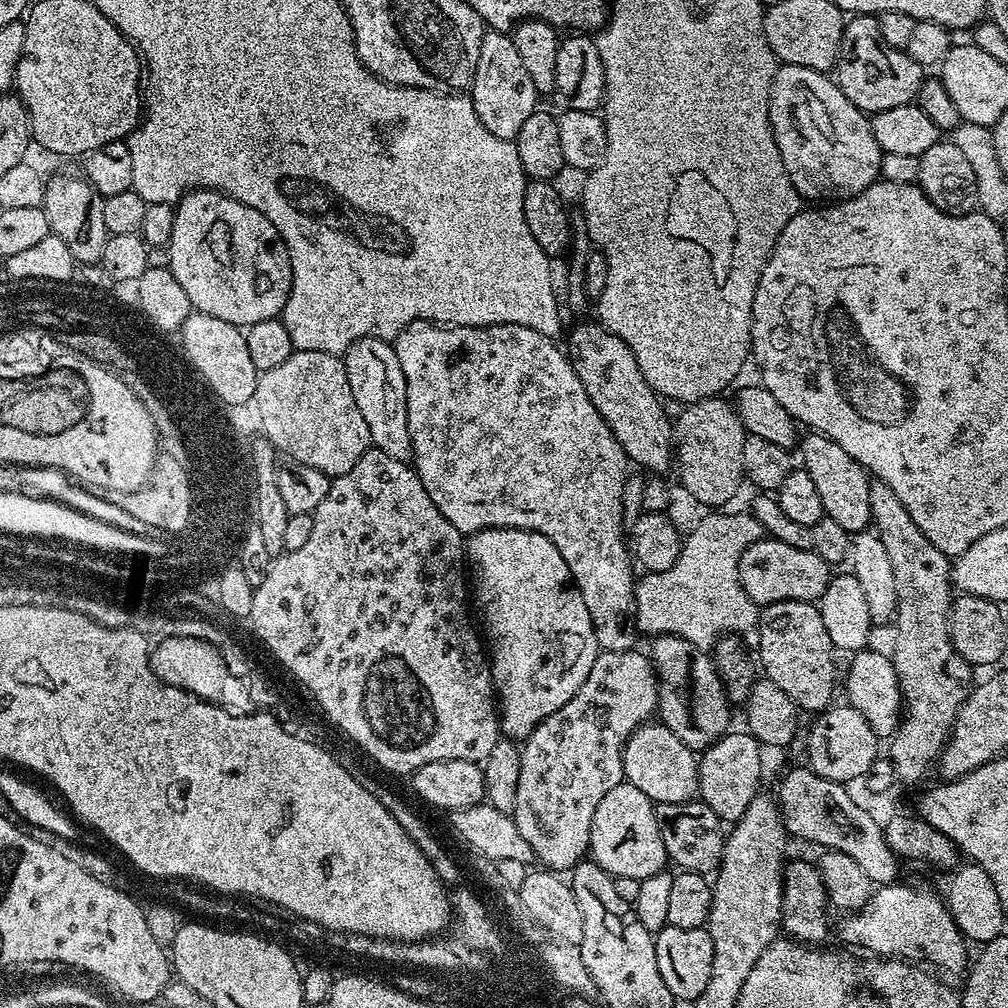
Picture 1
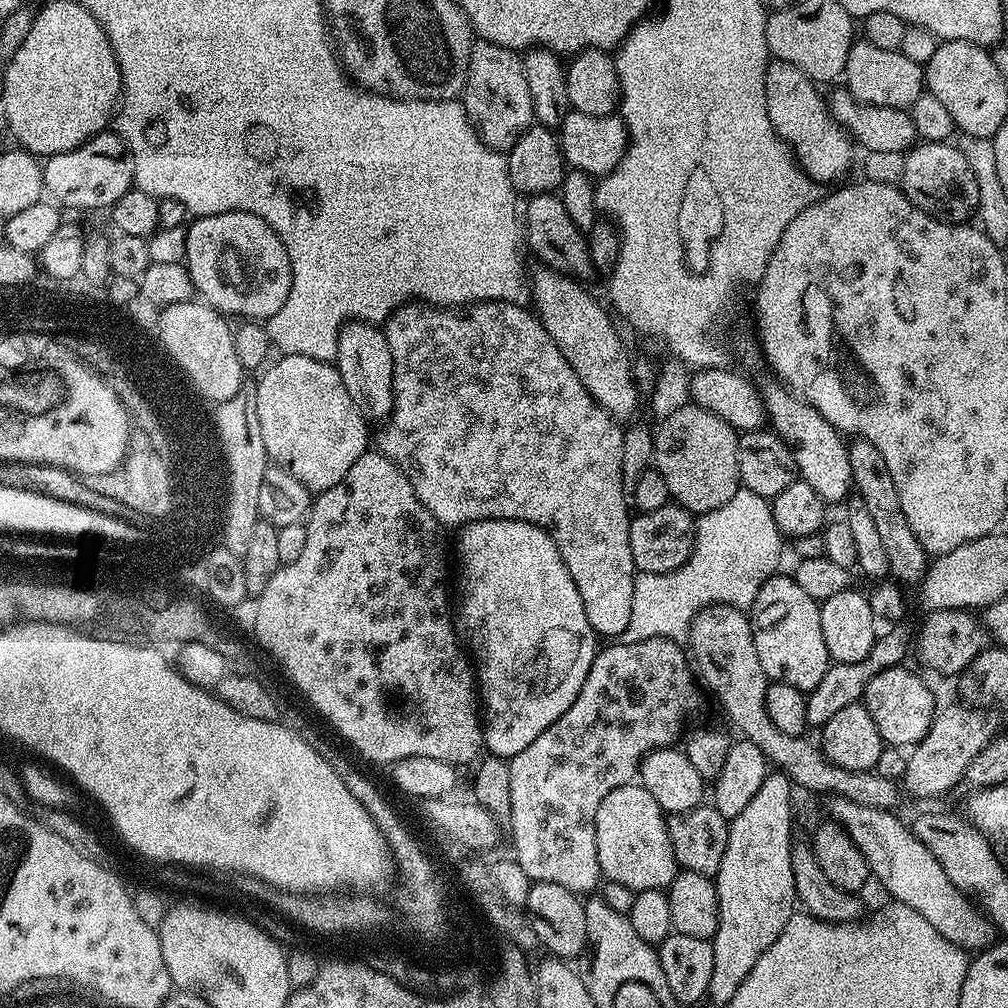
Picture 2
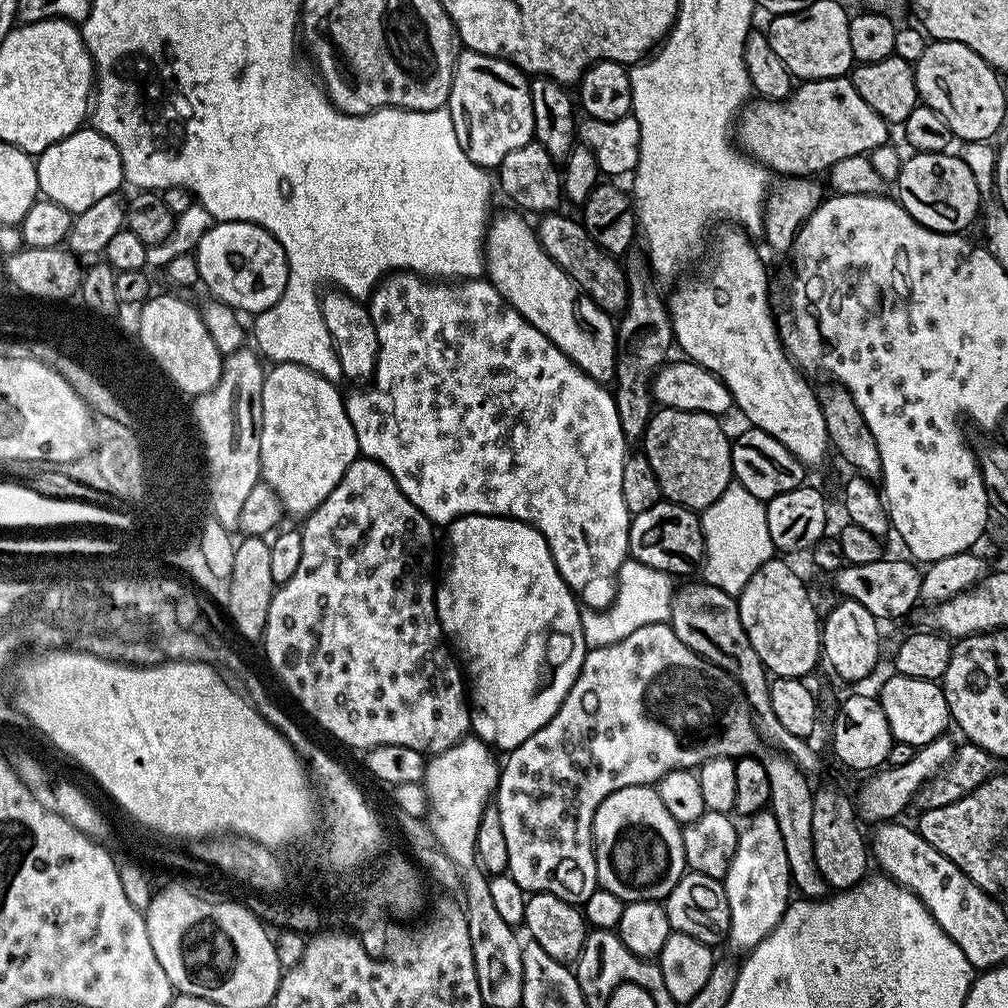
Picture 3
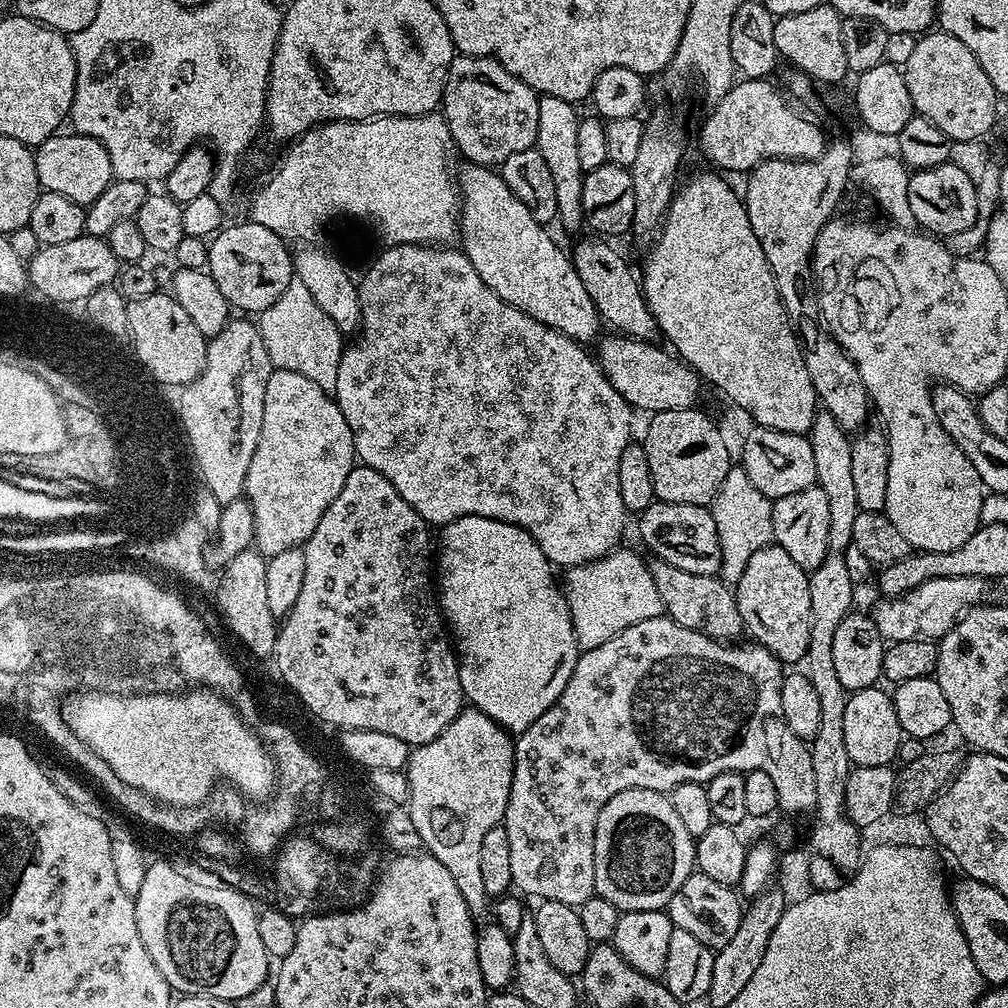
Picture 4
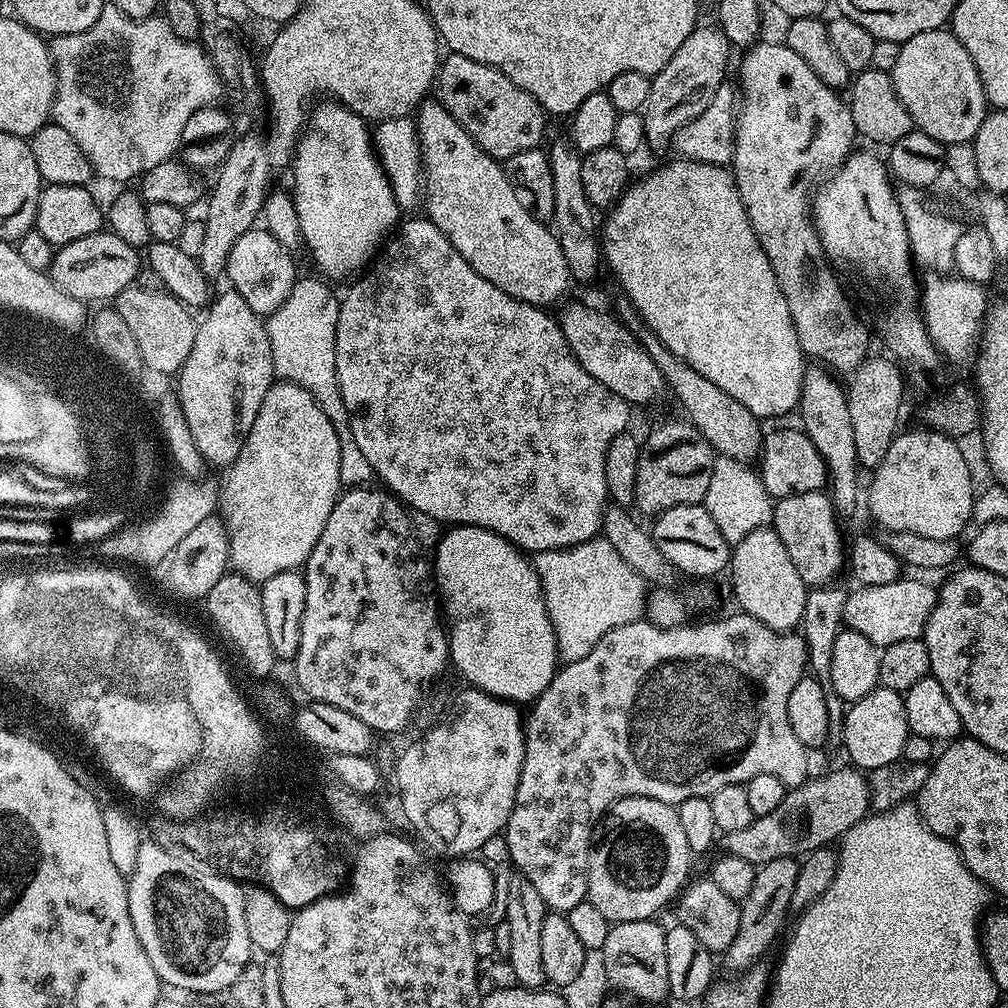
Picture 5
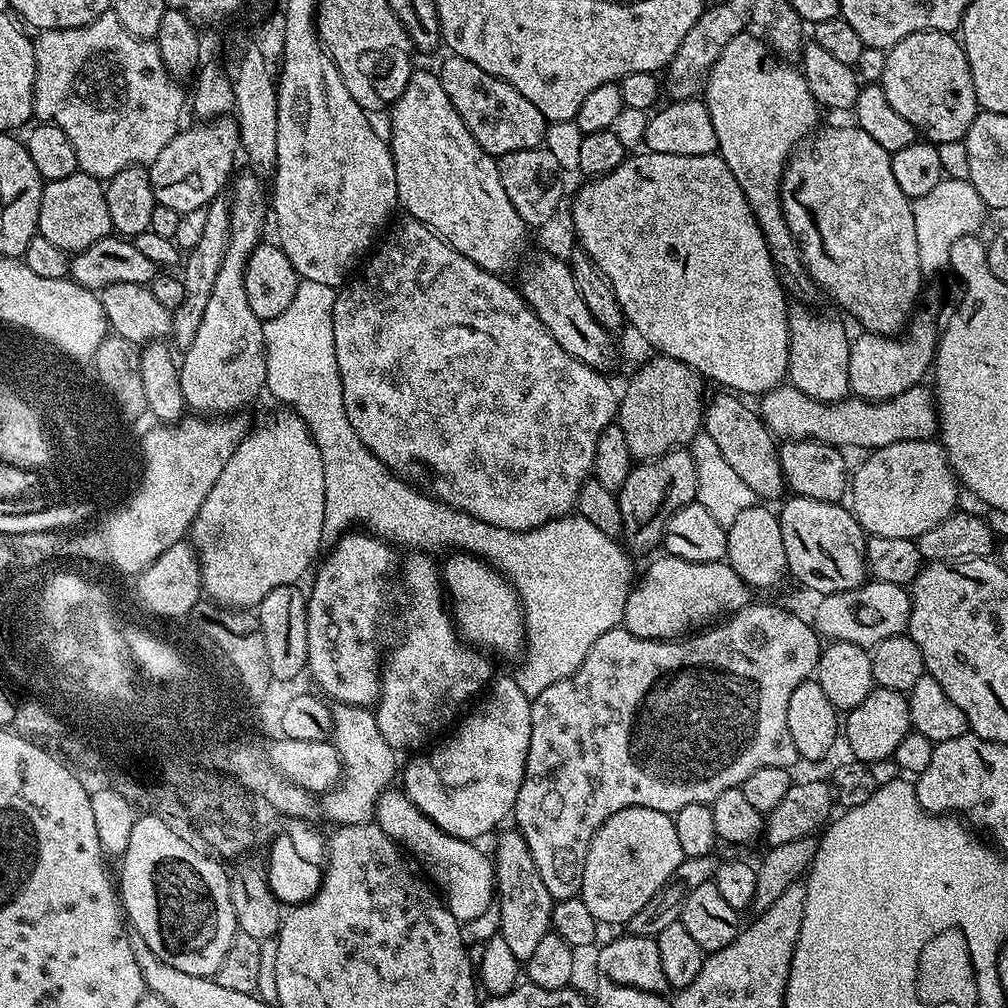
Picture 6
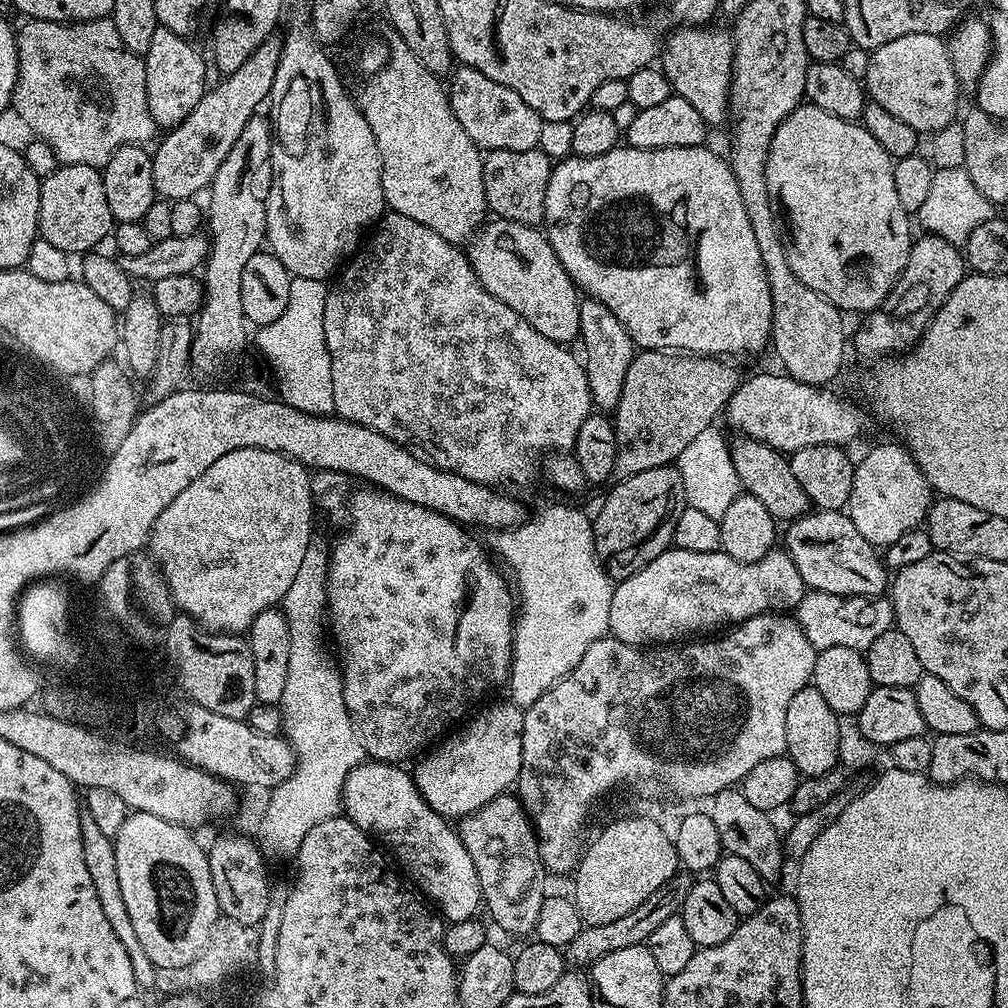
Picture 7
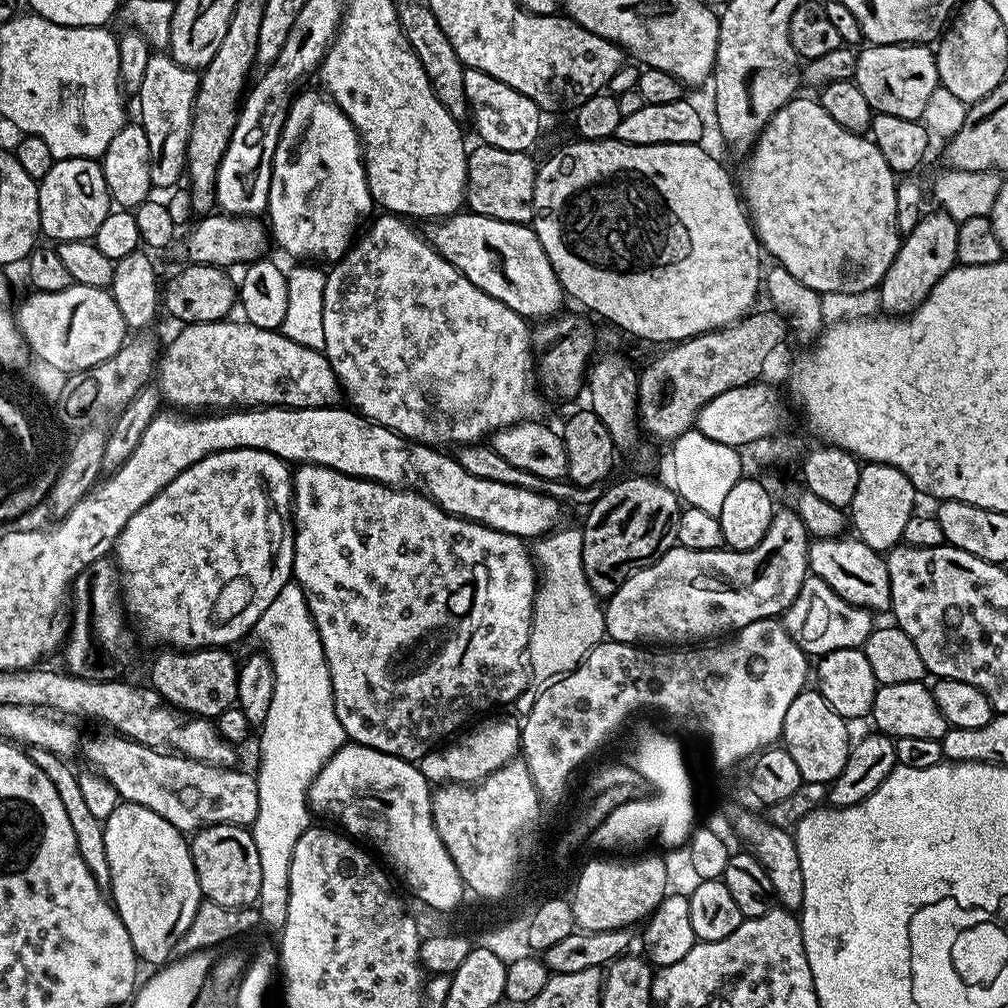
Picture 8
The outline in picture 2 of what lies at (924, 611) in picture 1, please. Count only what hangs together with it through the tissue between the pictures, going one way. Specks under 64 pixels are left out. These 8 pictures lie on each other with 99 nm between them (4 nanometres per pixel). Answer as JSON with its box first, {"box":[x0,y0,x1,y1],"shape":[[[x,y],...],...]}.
{"box":[848,438,930,585],"shape":[[[863,438],[853,440],[856,441],[848,444],[852,487],[855,495],[860,496],[862,502],[866,502],[866,510],[870,510],[870,519],[874,521],[880,541],[886,549],[888,571],[901,585],[919,585],[924,572],[928,569],[930,557],[914,538],[914,532],[906,522],[906,514],[902,514],[902,502],[898,502],[898,486],[894,486],[894,478],[890,478],[886,458],[878,454],[878,450],[869,440]]]}

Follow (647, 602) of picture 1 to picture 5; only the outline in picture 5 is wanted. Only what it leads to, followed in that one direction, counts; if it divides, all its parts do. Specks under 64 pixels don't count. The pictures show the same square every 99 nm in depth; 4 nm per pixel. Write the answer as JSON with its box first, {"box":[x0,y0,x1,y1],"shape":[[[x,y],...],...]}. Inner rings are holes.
{"box":[536,455,774,660],"shape":[[[717,455],[714,474],[710,474],[710,490],[706,490],[704,509],[716,517],[726,542],[735,545],[750,534],[750,530],[766,528],[772,522],[774,497],[766,490],[759,471],[751,463],[743,464],[729,456]],[[597,538],[572,548],[537,552],[536,573],[554,626],[560,660],[586,658],[610,629],[632,624],[646,612],[646,583],[606,539]]]}

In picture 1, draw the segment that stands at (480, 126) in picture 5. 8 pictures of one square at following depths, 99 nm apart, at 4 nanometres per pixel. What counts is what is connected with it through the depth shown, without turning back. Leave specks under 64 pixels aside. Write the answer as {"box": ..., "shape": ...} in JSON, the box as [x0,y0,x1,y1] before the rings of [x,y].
{"box":[470,31,538,141],"shape":[[[485,31],[482,38],[482,50],[478,54],[478,66],[474,70],[472,79],[470,99],[482,126],[486,126],[486,130],[490,130],[490,134],[503,140],[515,141],[518,130],[522,130],[523,124],[526,123],[526,118],[530,118],[530,114],[537,111],[538,93],[536,87],[534,82],[530,82],[530,74],[525,70],[520,55],[518,55],[518,46],[514,46],[509,33]]]}

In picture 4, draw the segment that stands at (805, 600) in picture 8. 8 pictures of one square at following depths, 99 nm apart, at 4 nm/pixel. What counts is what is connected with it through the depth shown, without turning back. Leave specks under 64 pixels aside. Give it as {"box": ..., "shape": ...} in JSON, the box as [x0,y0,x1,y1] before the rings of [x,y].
{"box":[870,576,989,642],"shape":[[[951,576],[930,578],[914,590],[901,596],[881,599],[880,605],[870,612],[885,641],[930,640],[938,642],[951,630],[964,613],[989,599],[989,581],[982,576]]]}

